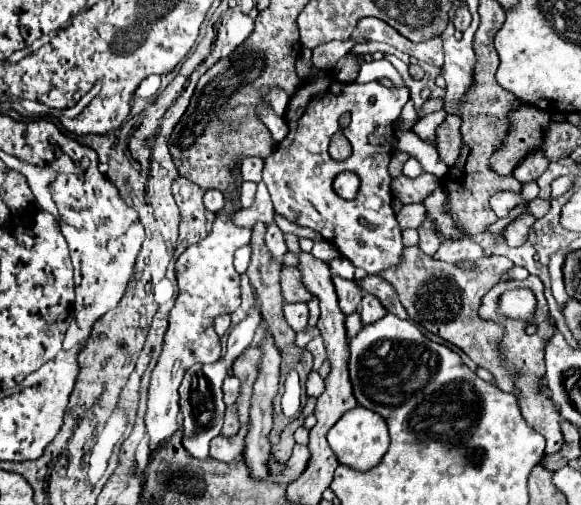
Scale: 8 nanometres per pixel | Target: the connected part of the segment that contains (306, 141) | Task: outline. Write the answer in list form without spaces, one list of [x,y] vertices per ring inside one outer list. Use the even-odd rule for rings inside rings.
[[[332,72],[304,80],[300,90],[292,94],[284,114],[288,124],[286,138],[264,158],[264,184],[268,186],[276,214],[320,232],[344,258],[370,276],[378,276],[402,262],[402,230],[390,206],[392,178],[388,174],[388,162],[392,148],[388,142],[380,146],[380,138],[394,138],[396,120],[408,100],[410,92],[406,86],[384,88],[378,82],[344,84]],[[372,96],[374,104],[370,102]],[[344,112],[352,114],[350,126],[342,130],[352,146],[352,154],[346,160],[332,160],[328,146],[332,136],[340,132],[338,118]],[[344,170],[360,174],[362,184],[354,200],[340,198],[332,188],[334,178]]]

